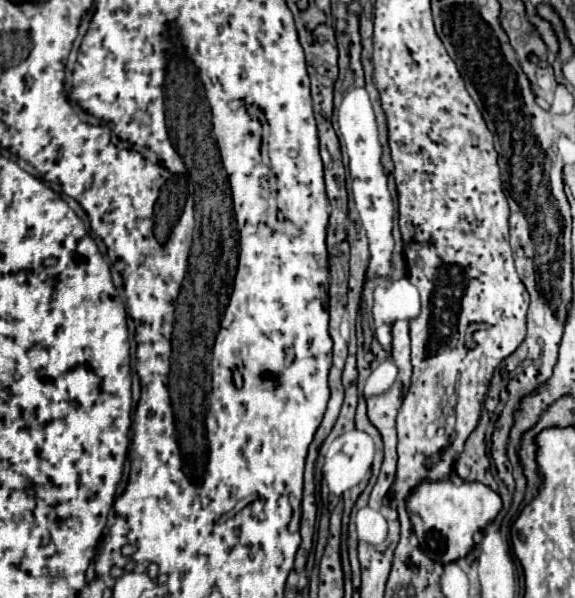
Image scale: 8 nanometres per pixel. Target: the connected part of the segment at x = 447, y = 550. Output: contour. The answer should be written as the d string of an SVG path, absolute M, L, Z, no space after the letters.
M450 479L420 483L406 499L406 511L412 521L412 529L420 541L420 549L432 561L446 565L464 557L474 545L474 533L480 531L484 525L494 521L498 511L502 509L502 499L482 483L468 483L462 485L452 483Z

